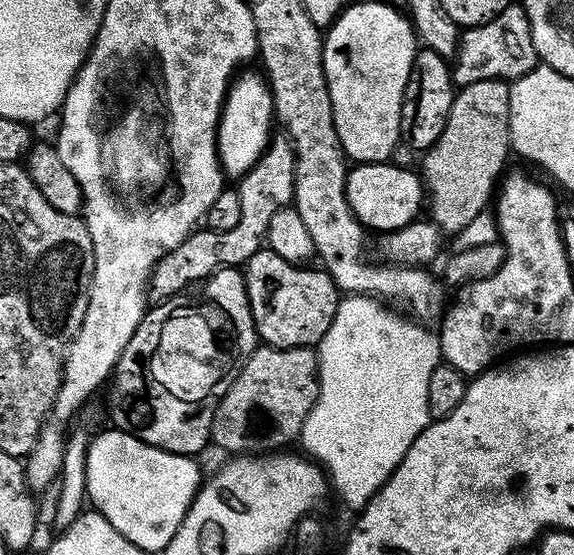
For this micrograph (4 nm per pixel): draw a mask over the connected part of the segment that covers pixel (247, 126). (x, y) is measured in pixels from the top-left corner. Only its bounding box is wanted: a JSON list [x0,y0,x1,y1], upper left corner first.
[217,72,275,179]

